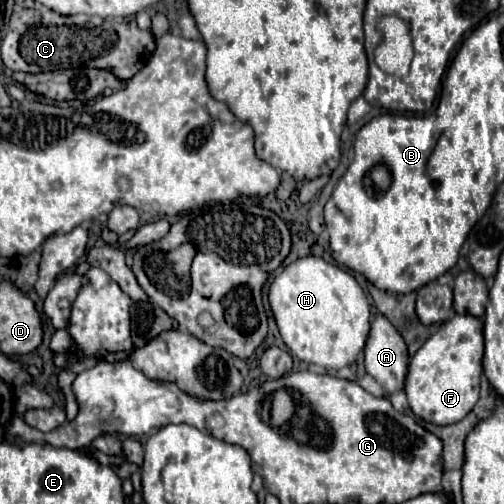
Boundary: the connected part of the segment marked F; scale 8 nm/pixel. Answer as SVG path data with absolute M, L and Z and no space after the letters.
M455 314L411 358L405 392L411 410L433 424L463 420L479 400L483 360L483 322L471 314Z

